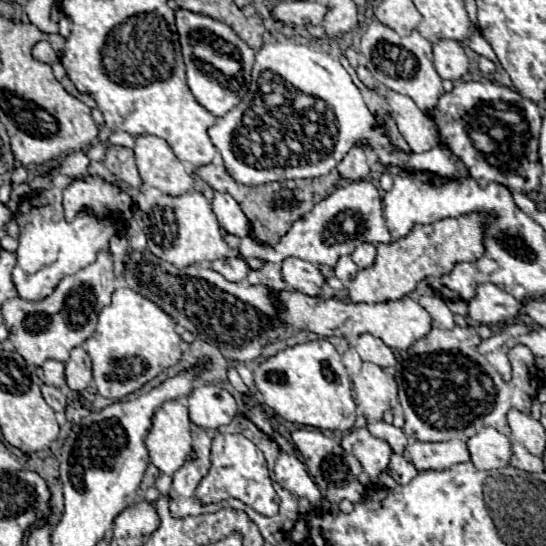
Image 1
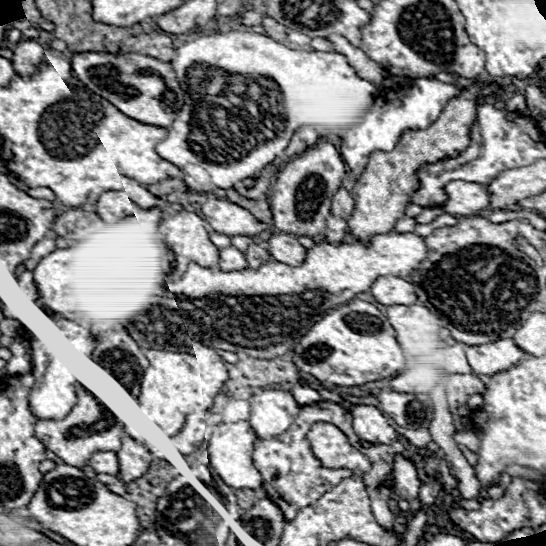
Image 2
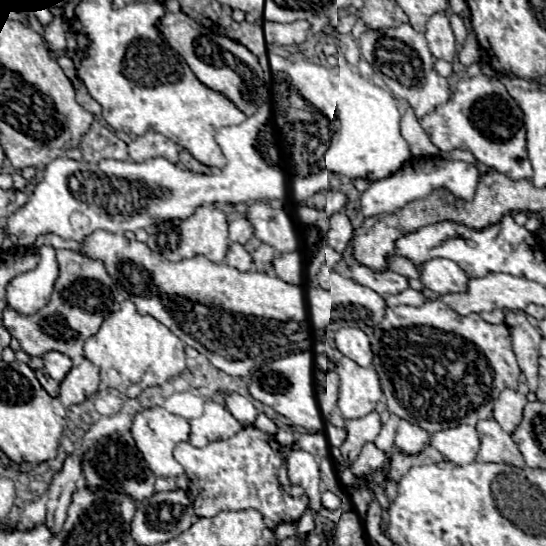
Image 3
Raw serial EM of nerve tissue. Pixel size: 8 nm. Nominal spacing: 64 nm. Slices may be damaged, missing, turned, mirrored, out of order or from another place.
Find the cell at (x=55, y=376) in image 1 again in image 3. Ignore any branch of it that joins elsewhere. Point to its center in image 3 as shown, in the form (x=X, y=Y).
(x=57, y=366)

